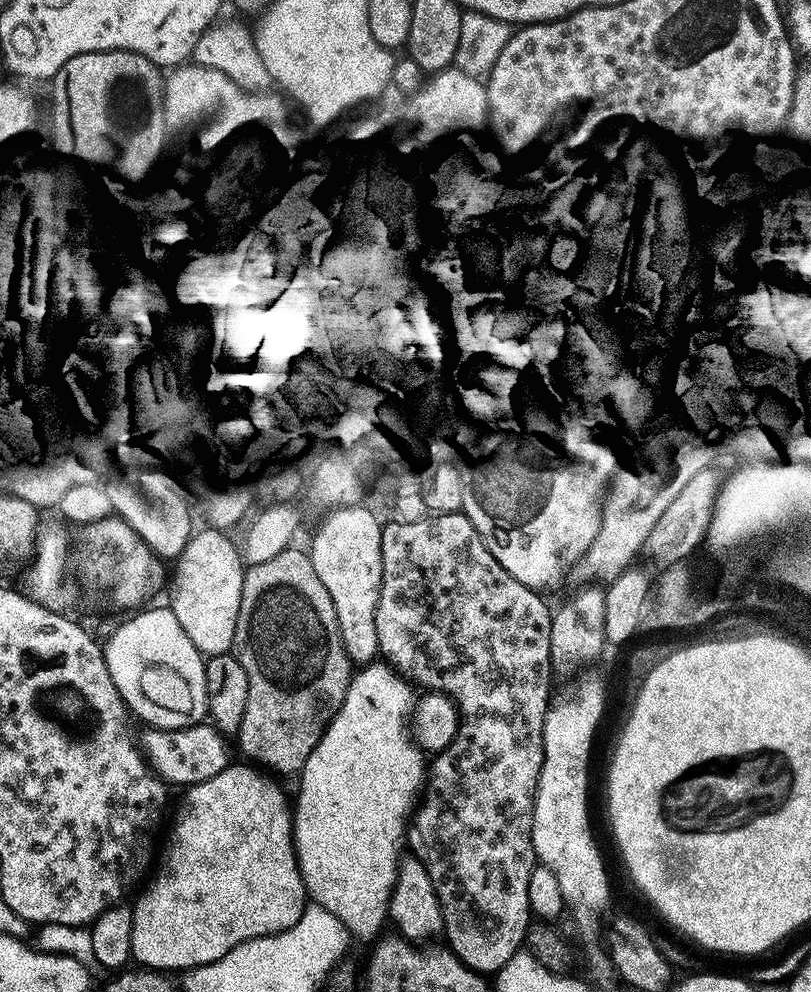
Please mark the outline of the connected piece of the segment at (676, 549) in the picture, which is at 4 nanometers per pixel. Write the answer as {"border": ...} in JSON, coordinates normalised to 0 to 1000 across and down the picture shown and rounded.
{"border":[[[871,470],[846,490],[837,495],[831,506],[818,515],[811,526],[804,528],[801,538],[795,543],[792,552],[800,556],[814,571],[836,569],[847,566],[853,555],[862,553],[868,546],[872,532],[878,525],[878,516],[883,506],[884,496],[888,495],[889,485],[877,476],[877,471]]]}

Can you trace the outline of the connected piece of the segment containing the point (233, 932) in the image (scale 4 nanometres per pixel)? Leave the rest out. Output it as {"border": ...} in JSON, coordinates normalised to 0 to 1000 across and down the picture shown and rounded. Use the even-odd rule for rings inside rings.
{"border":[[[282,769],[274,780],[264,780],[264,784],[254,784],[254,788],[244,788],[231,795],[232,798],[222,806],[222,816],[217,819],[217,828],[212,831],[212,840],[207,843],[207,852],[201,852],[200,862],[195,867],[195,874],[190,882],[181,888],[182,896],[169,905],[168,911],[162,912],[163,924],[165,925],[165,939],[162,943],[162,960],[164,969],[173,971],[174,975],[189,979],[219,980],[232,979],[247,973],[256,973],[261,969],[269,969],[284,958],[292,956],[305,948],[313,945],[338,944],[342,940],[350,940],[361,935],[372,925],[377,914],[377,900],[375,897],[375,886],[370,880],[370,874],[365,868],[365,849],[360,845],[360,828],[363,826],[358,806],[350,803],[350,798],[330,782],[324,782],[319,773],[309,769],[301,770]]]}

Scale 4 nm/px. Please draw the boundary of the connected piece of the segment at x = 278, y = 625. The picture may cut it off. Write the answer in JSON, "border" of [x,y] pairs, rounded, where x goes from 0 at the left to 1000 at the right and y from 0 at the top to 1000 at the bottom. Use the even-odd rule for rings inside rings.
{"border":[[[356,550],[333,567],[313,570],[302,576],[285,652],[286,660],[305,679],[303,717],[291,746],[307,767],[340,774],[343,779],[353,782],[374,777],[404,730],[419,718],[429,686],[436,677],[436,670],[429,664],[419,642],[412,607],[387,575],[383,559],[365,551]]]}

